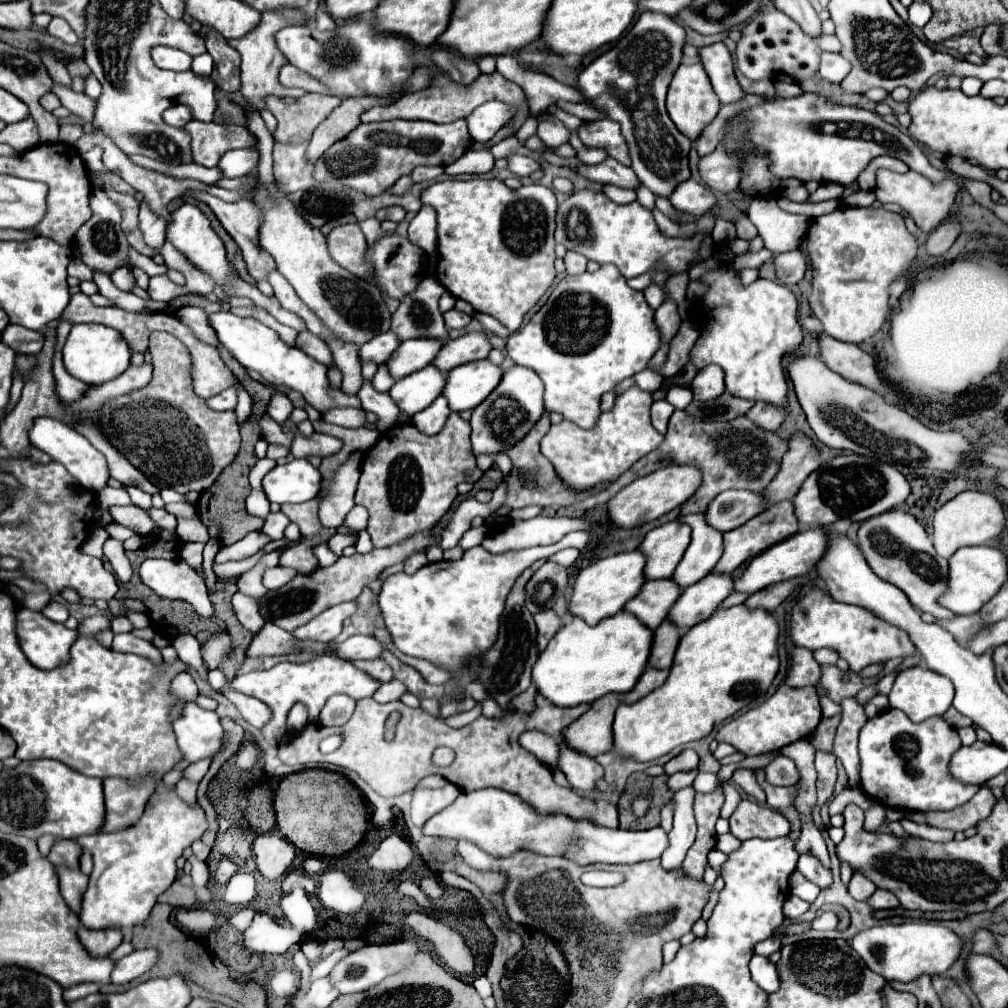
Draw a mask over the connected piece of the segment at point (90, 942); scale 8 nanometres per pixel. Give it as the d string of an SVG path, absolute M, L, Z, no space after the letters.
M86 927L78 929L78 937L84 947L92 955L110 955L120 943L122 943L122 931L120 929L104 929L104 931L88 931Z

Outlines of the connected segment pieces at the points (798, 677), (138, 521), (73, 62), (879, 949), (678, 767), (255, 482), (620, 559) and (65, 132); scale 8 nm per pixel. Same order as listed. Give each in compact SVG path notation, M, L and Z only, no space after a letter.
M794 649L792 653L792 667L786 677L786 685L790 687L806 687L806 685L818 685L822 677L820 665L812 657L812 651L808 649Z
M136 505L110 507L108 511L110 511L110 515L114 517L116 523L132 529L134 533L138 533L138 535L142 535L142 537L148 535L148 533L156 527L156 523L148 517L148 513L146 513L144 509L140 509L140 507L136 507Z
M80 57L80 59L70 59L70 61L66 61L66 69L70 71L70 75L72 75L72 79L74 79L72 89L74 89L74 91L84 91L84 79L86 79L86 75L88 75L88 65L82 61L82 57Z
M904 923L904 925L880 925L858 933L850 945L866 961L866 965L882 975L886 981L908 983L918 975L946 973L960 957L964 941L948 927L940 923Z
M684 749L680 755L672 757L666 765L664 765L664 771L668 775L676 773L676 771L690 771L690 769L696 769L698 767L698 755L696 751L692 749Z
M260 459L254 467L252 467L252 471L249 473L249 482L254 489L262 489L262 479L264 479L264 475L270 471L270 469L274 469L276 467L276 461L270 461L270 459Z
M634 549L634 551L618 553L618 555L612 555L612 557L606 557L606 559L600 559L596 563L588 565L576 577L570 611L574 615L580 615L588 625L596 625L604 617L616 615L618 611L624 609L624 605L630 599L634 599L634 595L640 593L640 589L646 581L644 579L644 563L646 563L644 553Z
M64 125L64 127L60 127L60 141L68 143L68 145L74 145L76 139L80 139L80 135L84 135L84 131L80 131L78 125Z

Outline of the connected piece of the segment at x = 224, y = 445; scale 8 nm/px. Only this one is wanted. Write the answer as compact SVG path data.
M152 333L150 355L154 365L150 385L106 403L98 425L112 445L128 455L130 463L152 479L156 487L174 487L178 493L202 493L234 461L240 449L236 413L216 413L194 393L190 355L176 337Z

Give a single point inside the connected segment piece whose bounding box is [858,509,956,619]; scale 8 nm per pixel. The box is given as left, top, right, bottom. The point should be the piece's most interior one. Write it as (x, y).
(896, 546)

